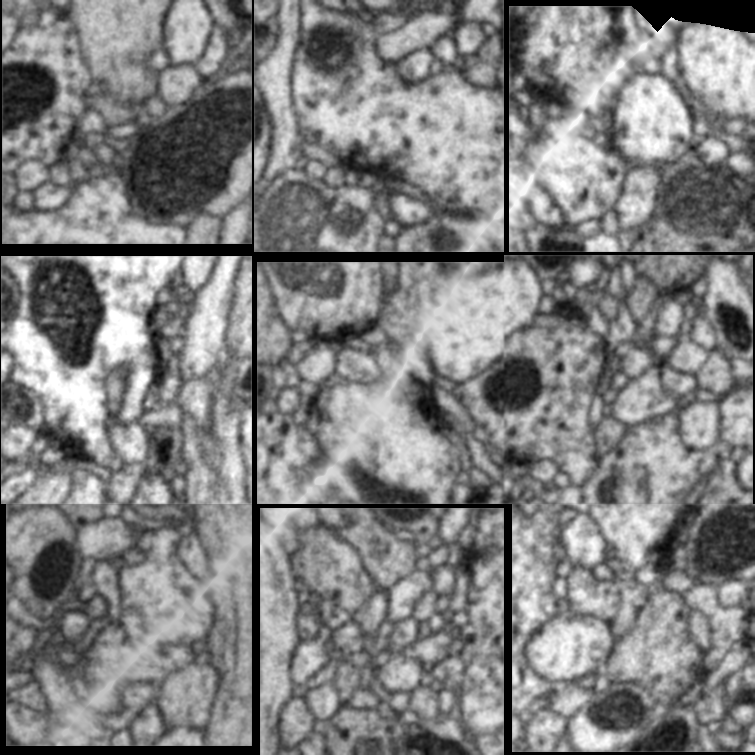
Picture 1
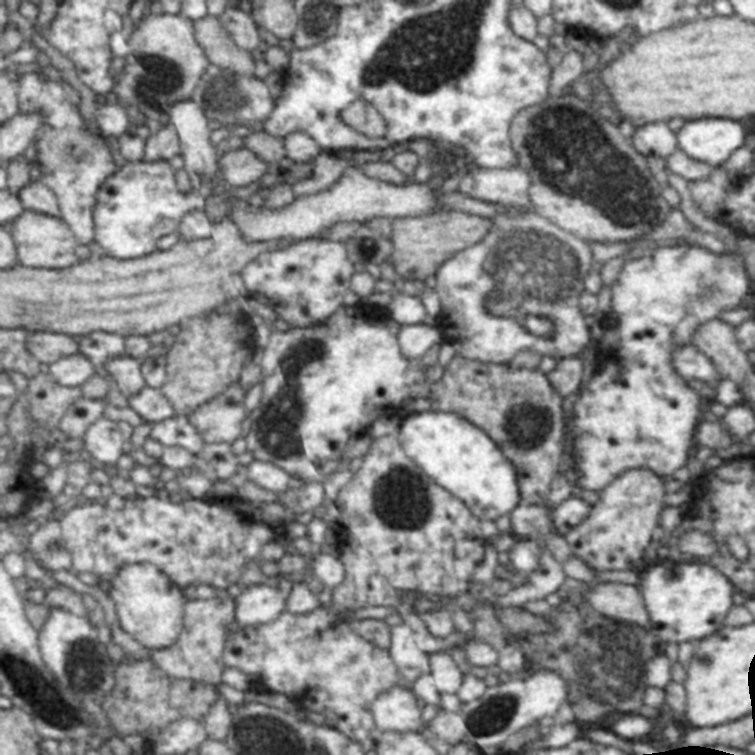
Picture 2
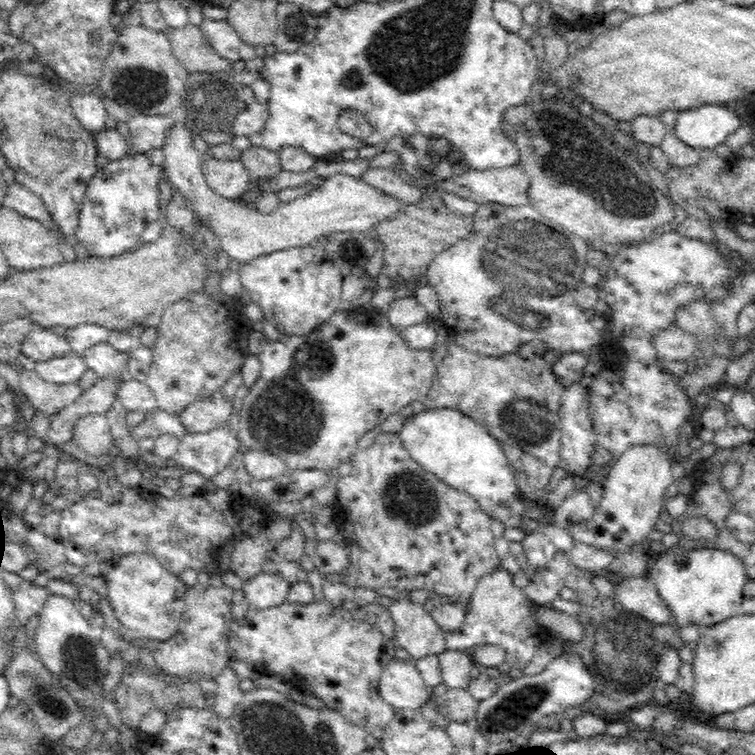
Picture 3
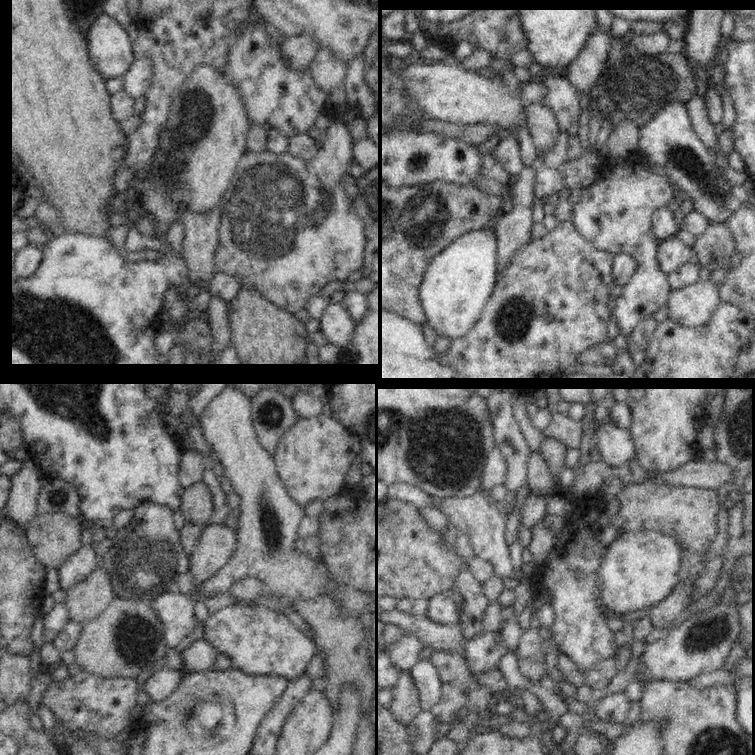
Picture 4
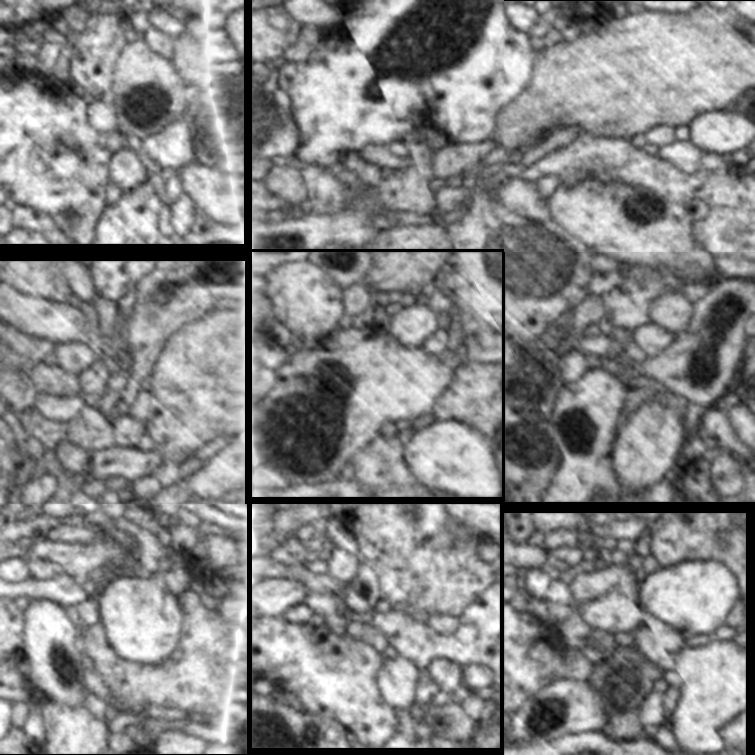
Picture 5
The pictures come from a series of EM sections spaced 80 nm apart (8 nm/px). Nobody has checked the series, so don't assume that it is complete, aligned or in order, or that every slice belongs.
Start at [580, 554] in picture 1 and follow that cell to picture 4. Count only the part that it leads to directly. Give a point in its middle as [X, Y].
[615, 446]

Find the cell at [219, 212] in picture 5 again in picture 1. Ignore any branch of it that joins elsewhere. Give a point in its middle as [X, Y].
[153, 498]

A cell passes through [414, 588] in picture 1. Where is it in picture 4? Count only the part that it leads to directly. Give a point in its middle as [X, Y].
[475, 604]

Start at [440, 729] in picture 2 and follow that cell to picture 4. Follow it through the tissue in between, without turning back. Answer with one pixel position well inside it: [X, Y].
[715, 248]

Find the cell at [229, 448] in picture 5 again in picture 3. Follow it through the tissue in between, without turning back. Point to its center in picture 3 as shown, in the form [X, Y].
[208, 453]

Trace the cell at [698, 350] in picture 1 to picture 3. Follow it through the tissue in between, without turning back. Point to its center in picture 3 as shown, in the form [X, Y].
[455, 665]

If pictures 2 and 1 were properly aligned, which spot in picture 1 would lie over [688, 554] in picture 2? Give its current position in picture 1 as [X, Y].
[605, 105]

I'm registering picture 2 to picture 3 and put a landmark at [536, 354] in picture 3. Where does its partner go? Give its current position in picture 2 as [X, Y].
[537, 359]

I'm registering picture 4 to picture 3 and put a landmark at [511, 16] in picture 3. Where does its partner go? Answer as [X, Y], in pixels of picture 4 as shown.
[30, 261]

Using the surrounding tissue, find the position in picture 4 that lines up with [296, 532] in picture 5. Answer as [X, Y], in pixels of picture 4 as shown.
[546, 431]

